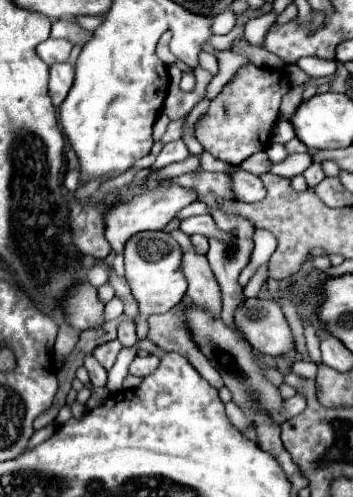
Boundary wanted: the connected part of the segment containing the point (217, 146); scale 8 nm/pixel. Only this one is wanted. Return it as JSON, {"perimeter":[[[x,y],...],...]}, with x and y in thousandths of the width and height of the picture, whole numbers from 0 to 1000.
{"perimeter":[[[688,131],[660,159],[632,171],[626,187],[598,199],[586,227],[552,256],[552,276],[603,316],[677,332],[688,320],[728,304],[756,300],[762,272],[773,264],[802,191],[824,177],[819,157],[802,143],[734,139],[722,131]]]}

